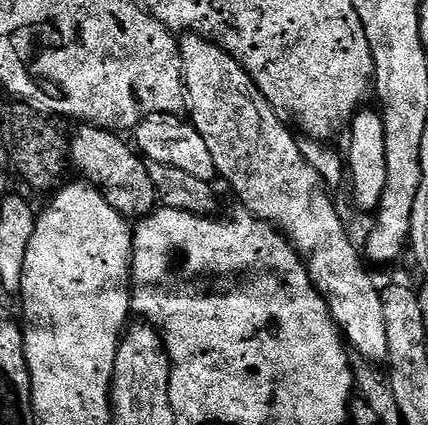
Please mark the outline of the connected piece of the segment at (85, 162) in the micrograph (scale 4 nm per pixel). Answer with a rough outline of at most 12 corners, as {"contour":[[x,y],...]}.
{"contour":[[115,132],[71,136],[71,166],[127,221],[157,197],[145,160]]}

